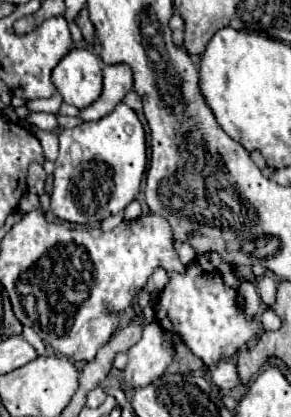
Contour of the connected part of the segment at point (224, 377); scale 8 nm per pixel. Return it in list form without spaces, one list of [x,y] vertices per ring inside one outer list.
[[[221,361],[221,363],[217,363],[215,367],[211,367],[211,381],[213,381],[223,393],[229,393],[229,391],[239,383],[235,363],[233,363],[233,361]]]

